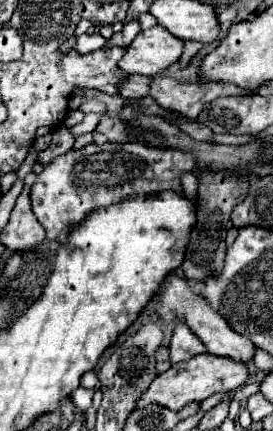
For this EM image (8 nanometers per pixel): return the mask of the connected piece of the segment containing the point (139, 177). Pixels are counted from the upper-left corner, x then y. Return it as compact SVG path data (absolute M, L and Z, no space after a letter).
M92 142L82 150L70 150L58 158L54 158L52 164L44 168L44 172L38 176L36 184L30 188L30 200L32 200L32 210L38 218L38 222L46 228L46 234L50 240L66 242L70 236L70 230L78 224L82 224L96 208L100 206L110 206L118 204L122 200L128 200L132 196L142 196L142 194L158 194L162 190L182 190L180 178L184 172L194 170L195 156L180 152L180 150L156 150L148 148L142 142L126 142L126 144L116 144L116 142Z

